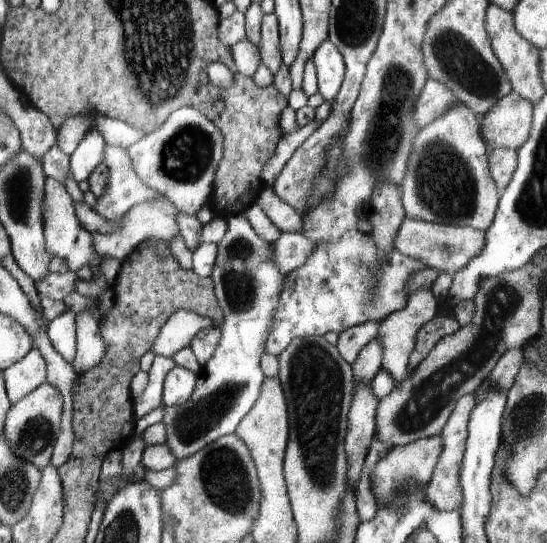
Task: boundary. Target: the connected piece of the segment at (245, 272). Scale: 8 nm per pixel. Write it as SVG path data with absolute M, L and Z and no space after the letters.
M248 214L229 215L225 237L217 244L216 261L212 270L212 281L217 302L221 307L224 323L221 329L221 342L216 353L198 374L195 392L192 397L179 406L165 406L165 415L161 424L165 427L166 443L176 461L191 456L205 445L216 441L219 437L235 434L239 423L251 412L259 399L265 375L261 371L260 358L264 355L265 341L272 323L277 301L279 300L285 276L276 269L272 257L272 243L263 242L253 229L252 219Z

